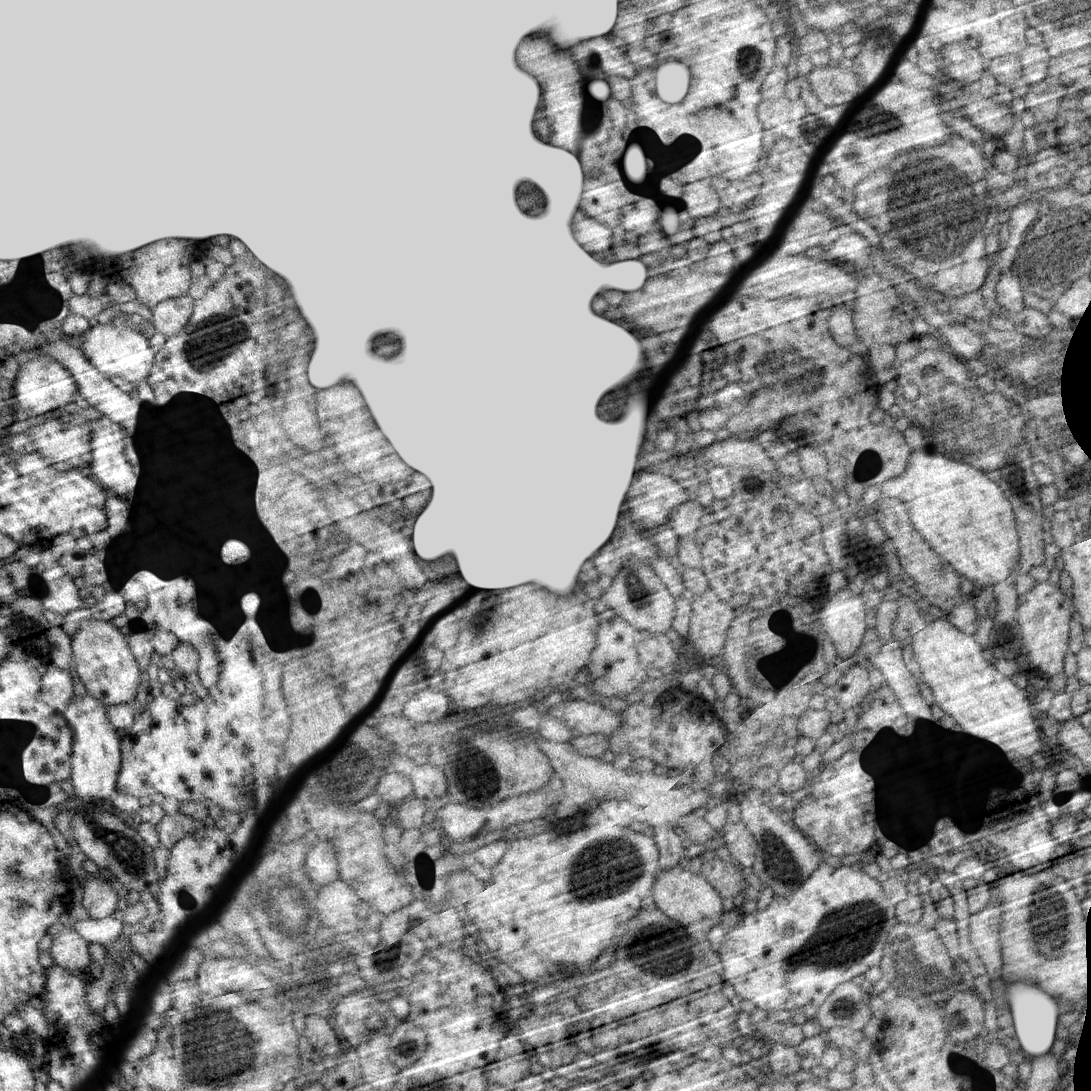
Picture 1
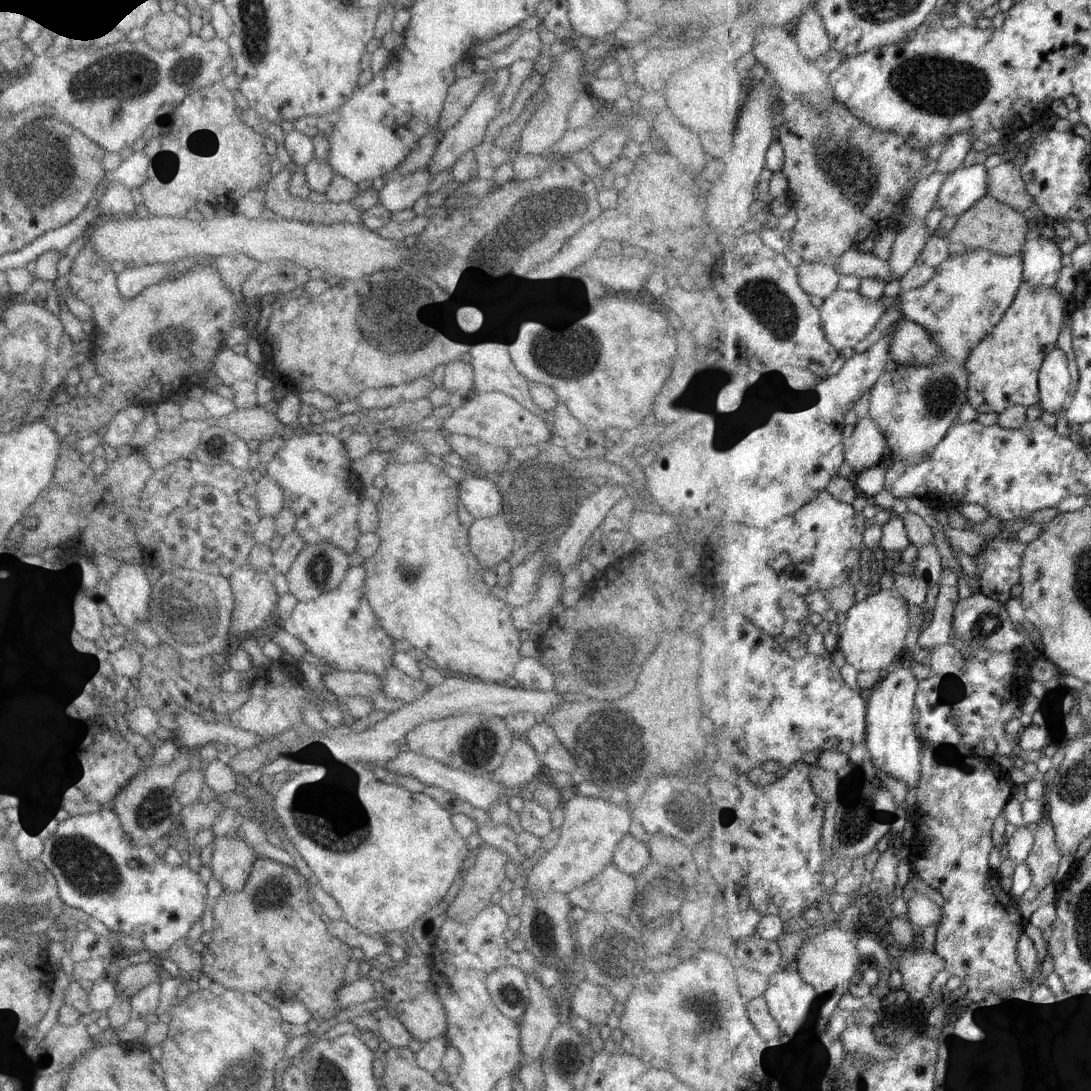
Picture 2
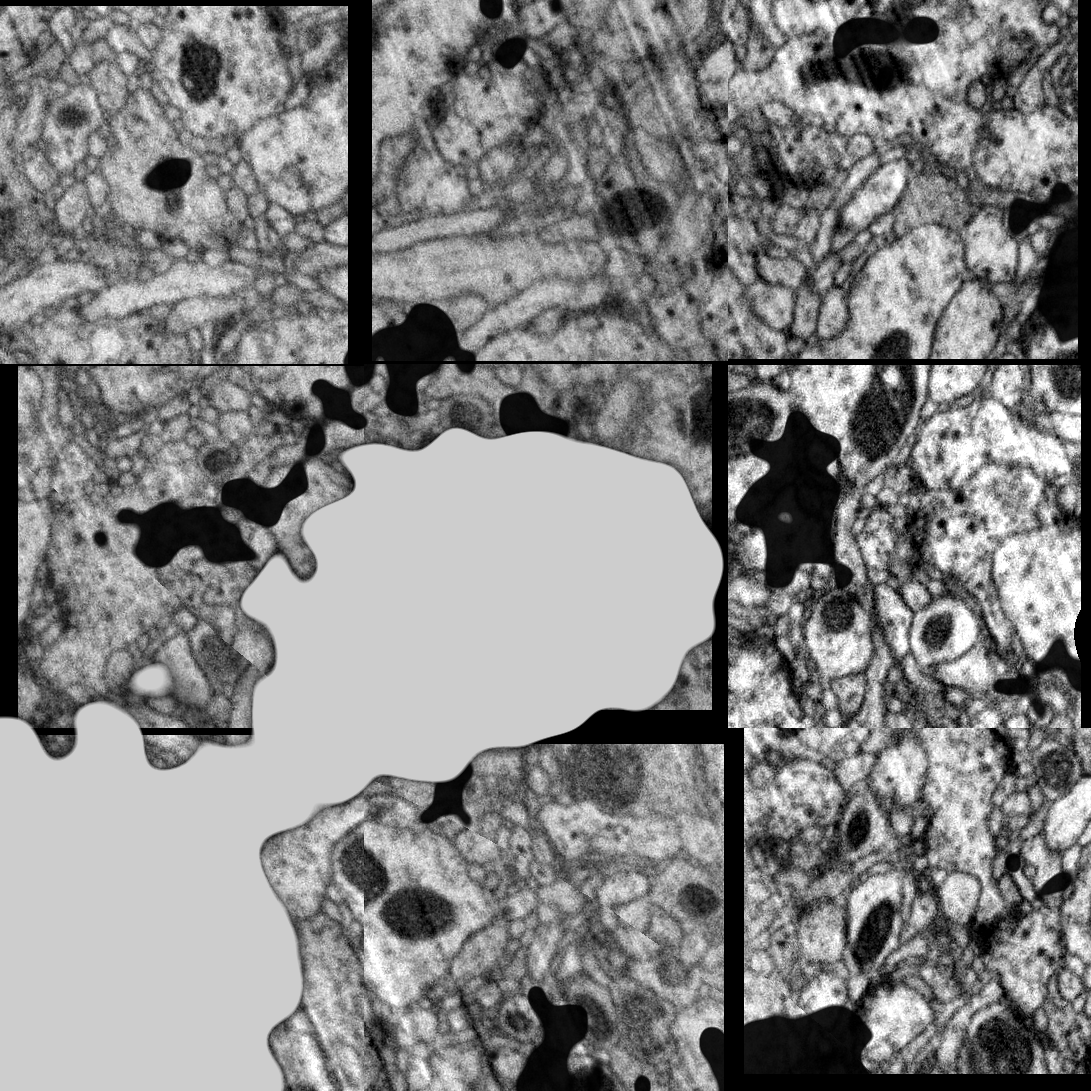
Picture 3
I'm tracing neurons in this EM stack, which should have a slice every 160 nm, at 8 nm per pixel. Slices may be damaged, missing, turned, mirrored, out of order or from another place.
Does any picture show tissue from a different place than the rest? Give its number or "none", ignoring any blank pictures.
none

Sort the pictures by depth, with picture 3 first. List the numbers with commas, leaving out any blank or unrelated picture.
3, 2, 1

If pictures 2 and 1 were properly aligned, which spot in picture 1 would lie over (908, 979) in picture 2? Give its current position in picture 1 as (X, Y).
(81, 1032)

